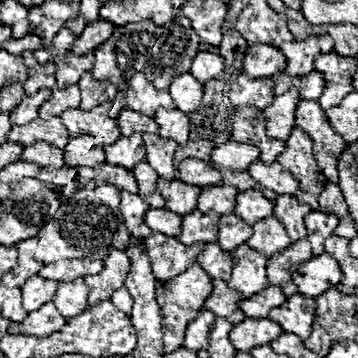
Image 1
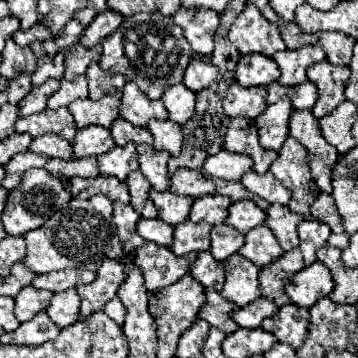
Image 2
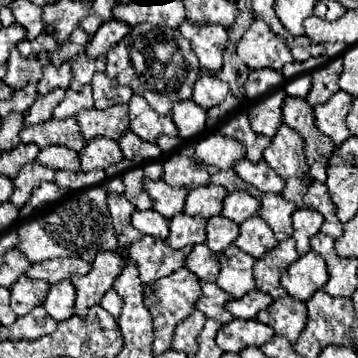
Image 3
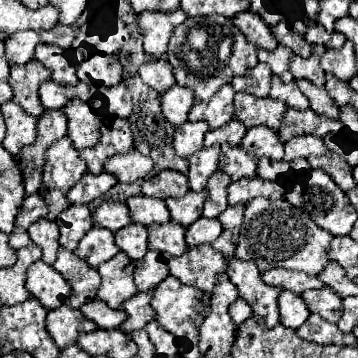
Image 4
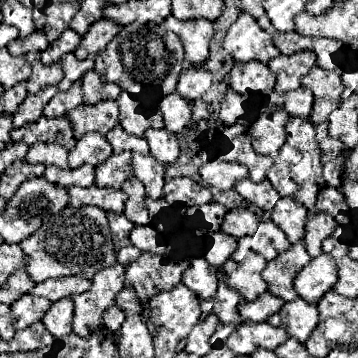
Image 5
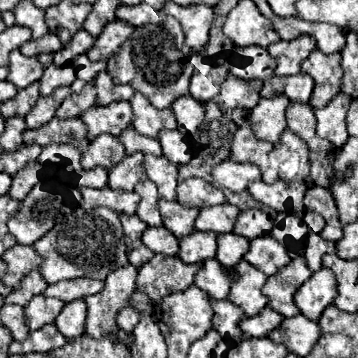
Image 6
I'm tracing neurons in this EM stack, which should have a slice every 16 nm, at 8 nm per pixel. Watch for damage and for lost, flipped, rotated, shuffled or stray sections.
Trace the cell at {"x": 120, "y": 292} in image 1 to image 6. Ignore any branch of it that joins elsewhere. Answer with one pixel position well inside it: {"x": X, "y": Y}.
{"x": 127, "y": 318}

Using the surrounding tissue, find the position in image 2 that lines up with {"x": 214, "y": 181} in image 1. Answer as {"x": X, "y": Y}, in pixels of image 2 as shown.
{"x": 206, "y": 191}

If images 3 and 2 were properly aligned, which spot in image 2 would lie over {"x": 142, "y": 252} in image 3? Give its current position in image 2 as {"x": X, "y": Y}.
{"x": 146, "y": 260}

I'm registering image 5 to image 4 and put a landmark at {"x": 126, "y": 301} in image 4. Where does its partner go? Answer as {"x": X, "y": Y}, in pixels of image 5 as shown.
{"x": 237, "y": 294}

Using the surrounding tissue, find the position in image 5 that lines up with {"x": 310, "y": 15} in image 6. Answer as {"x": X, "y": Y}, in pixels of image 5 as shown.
{"x": 310, "y": 30}

